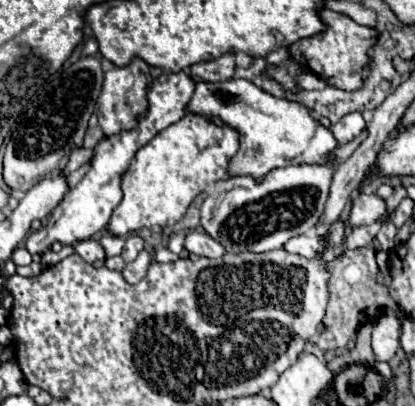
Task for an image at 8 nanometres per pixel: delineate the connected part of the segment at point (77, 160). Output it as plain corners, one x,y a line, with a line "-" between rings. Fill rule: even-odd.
76,148
76,150
70,154
70,160
68,160
68,164
64,166
62,174
68,176
70,172
74,172
74,170
78,170
80,166
88,164
92,158
94,158
94,150
88,150
88,148

